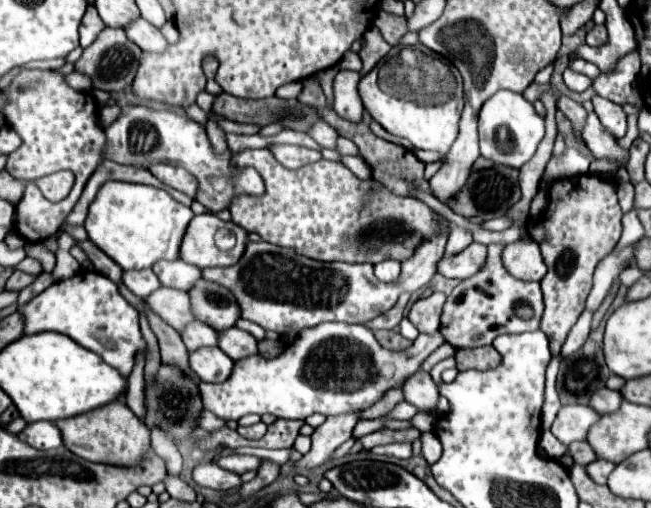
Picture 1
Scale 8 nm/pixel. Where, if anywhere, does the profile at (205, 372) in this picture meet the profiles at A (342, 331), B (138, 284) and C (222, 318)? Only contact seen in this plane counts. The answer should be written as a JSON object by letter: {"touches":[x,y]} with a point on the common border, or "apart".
{"A":{"touches":[221,381]},"B":"apart","C":"apart"}

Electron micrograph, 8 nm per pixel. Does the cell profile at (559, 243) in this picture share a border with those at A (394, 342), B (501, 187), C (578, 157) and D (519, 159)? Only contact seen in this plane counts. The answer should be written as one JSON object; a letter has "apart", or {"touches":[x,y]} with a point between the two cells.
{"A":"apart","B":"apart","C":{"touches":[567,177]},"D":"apart"}

